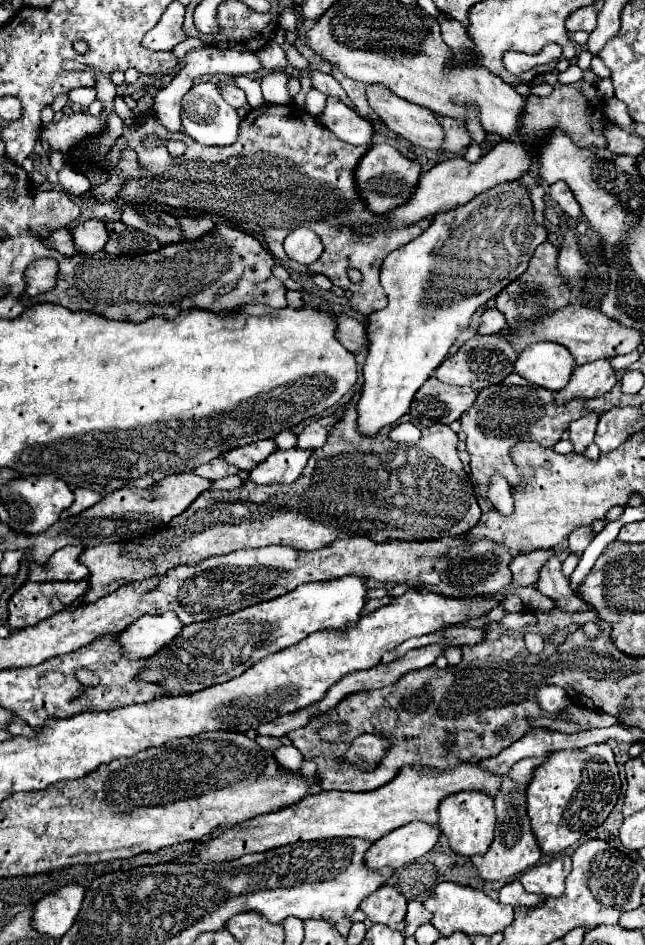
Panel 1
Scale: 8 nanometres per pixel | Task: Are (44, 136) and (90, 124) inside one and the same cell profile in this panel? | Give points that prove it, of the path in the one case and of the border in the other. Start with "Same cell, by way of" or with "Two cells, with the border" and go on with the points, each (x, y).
Same cell, by way of (57, 135)

